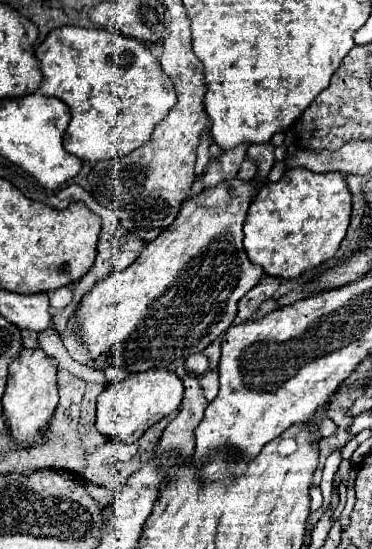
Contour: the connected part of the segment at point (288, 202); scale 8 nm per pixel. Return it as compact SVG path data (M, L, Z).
M290 169L282 175L278 183L266 183L256 199L250 203L244 221L244 249L252 263L260 265L268 275L292 279L316 265L328 261L338 251L346 229L350 225L352 213L352 193L342 173L312 173L308 169Z

